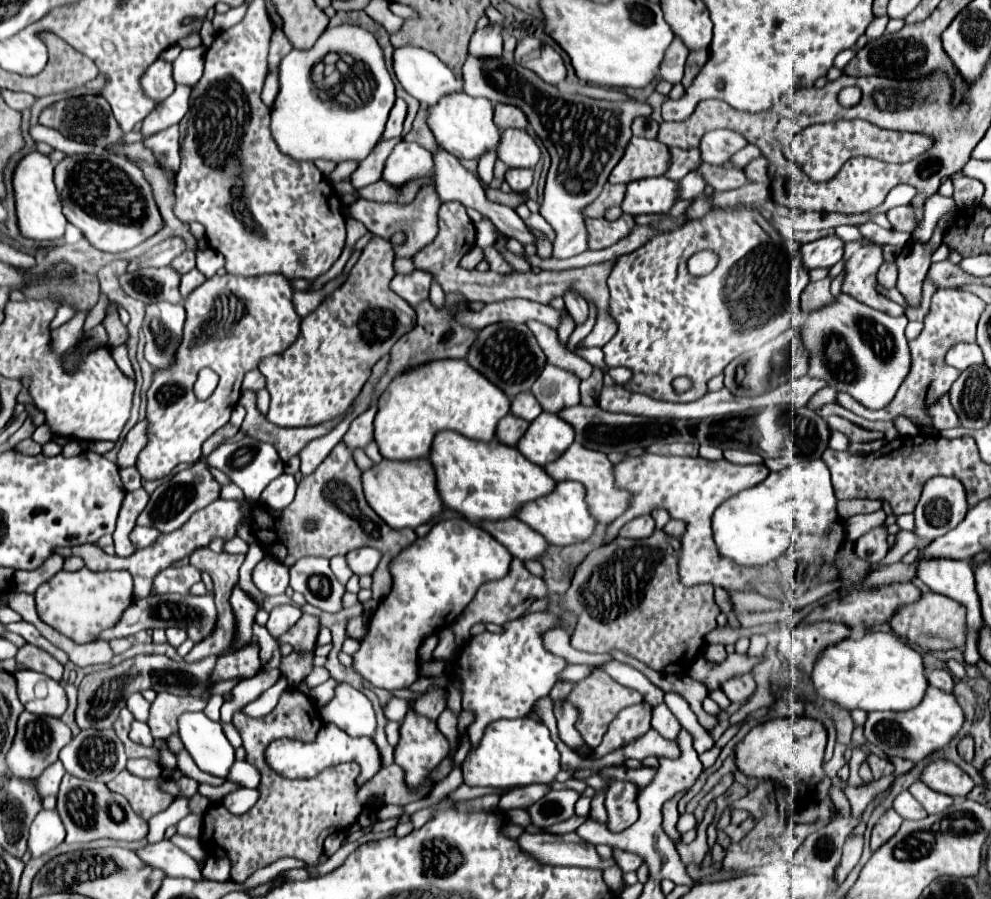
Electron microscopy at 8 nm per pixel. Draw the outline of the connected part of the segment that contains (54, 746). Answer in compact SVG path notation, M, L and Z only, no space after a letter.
M24 711L20 715L20 725L14 737L14 743L10 747L10 751L6 753L6 767L12 773L12 777L20 777L20 779L34 779L38 777L48 765L52 765L58 759L58 753L64 745L68 745L72 739L68 725L64 725L60 719L56 717L38 717L32 715L28 711Z

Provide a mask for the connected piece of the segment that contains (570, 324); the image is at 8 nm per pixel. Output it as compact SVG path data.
M565 315L562 317L562 323L558 327L558 337L560 337L560 343L562 345L568 345L568 339L575 329L575 323L570 317L570 315Z

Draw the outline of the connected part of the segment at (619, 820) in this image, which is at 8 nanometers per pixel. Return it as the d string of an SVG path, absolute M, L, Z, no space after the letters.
M610 779L606 791L606 811L608 811L608 829L612 833L624 831L638 819L638 787L630 781Z

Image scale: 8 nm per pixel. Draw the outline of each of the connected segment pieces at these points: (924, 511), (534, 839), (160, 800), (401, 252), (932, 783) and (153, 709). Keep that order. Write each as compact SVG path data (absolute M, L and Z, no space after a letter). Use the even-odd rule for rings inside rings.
M932 477L926 481L914 511L914 535L934 541L952 531L966 511L964 485L954 477Z
M522 833L518 843L526 853L536 857L542 863L552 865L574 865L574 867L588 867L606 871L614 867L614 859L602 859L594 845L582 841L576 833L554 835L554 833Z
M124 769L108 783L108 787L114 793L124 795L130 801L130 805L134 807L134 811L138 811L140 817L150 819L156 813L168 809L170 803L176 799L172 793L166 793L162 789L162 783L164 783L164 777L142 779Z
M430 185L430 189L422 189L422 193L418 193L418 197L410 203L410 205L382 205L382 203L374 203L368 199L356 199L354 203L348 205L348 213L350 217L362 221L370 231L378 231L378 223L384 227L384 231L406 231L406 239L404 243L392 245L396 257L406 257L412 259L418 249L426 247L430 241L434 241L436 233L438 233L438 209L440 209L440 201L438 195L434 193L434 185Z
M950 761L930 763L922 773L922 781L938 793L960 797L960 799L964 799L974 787L974 781Z
M158 693L154 703L150 705L148 727L154 739L166 739L168 735L178 731L178 717L188 711L202 711L206 707L204 701L194 697L176 697L170 693Z

